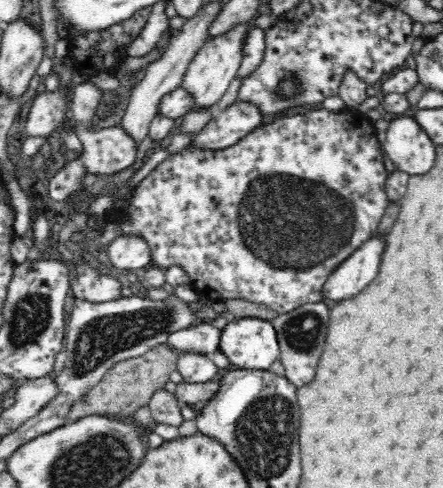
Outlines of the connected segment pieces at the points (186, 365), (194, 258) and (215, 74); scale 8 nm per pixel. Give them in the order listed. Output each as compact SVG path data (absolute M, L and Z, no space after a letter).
M191 352L179 353L177 371L186 384L205 384L214 380L218 374L218 367L211 358Z
M314 110L303 116L287 118L280 116L274 123L265 122L247 136L244 136L234 146L220 151L198 151L192 146L180 154L169 156L159 166L156 166L140 184L133 190L131 197L119 208L110 209L102 216L102 228L115 223L116 237L138 237L150 249L150 255L157 266L178 264L186 270L190 277L190 284L201 298L208 301L222 299L242 299L256 304L265 304L282 314L298 308L298 306L322 301L323 286L330 274L341 265L366 240L378 233L378 226L389 205L385 182L388 170L382 160L381 144L377 138L374 123L361 111L347 111L336 113L328 110Z
M251 22L240 24L240 26L232 28L232 32L224 34L224 36L218 36L214 40L206 41L187 66L179 87L190 94L197 111L209 111L212 106L218 104L220 98L224 96L224 92L230 86L230 82L235 79L242 60L243 36L251 24Z

